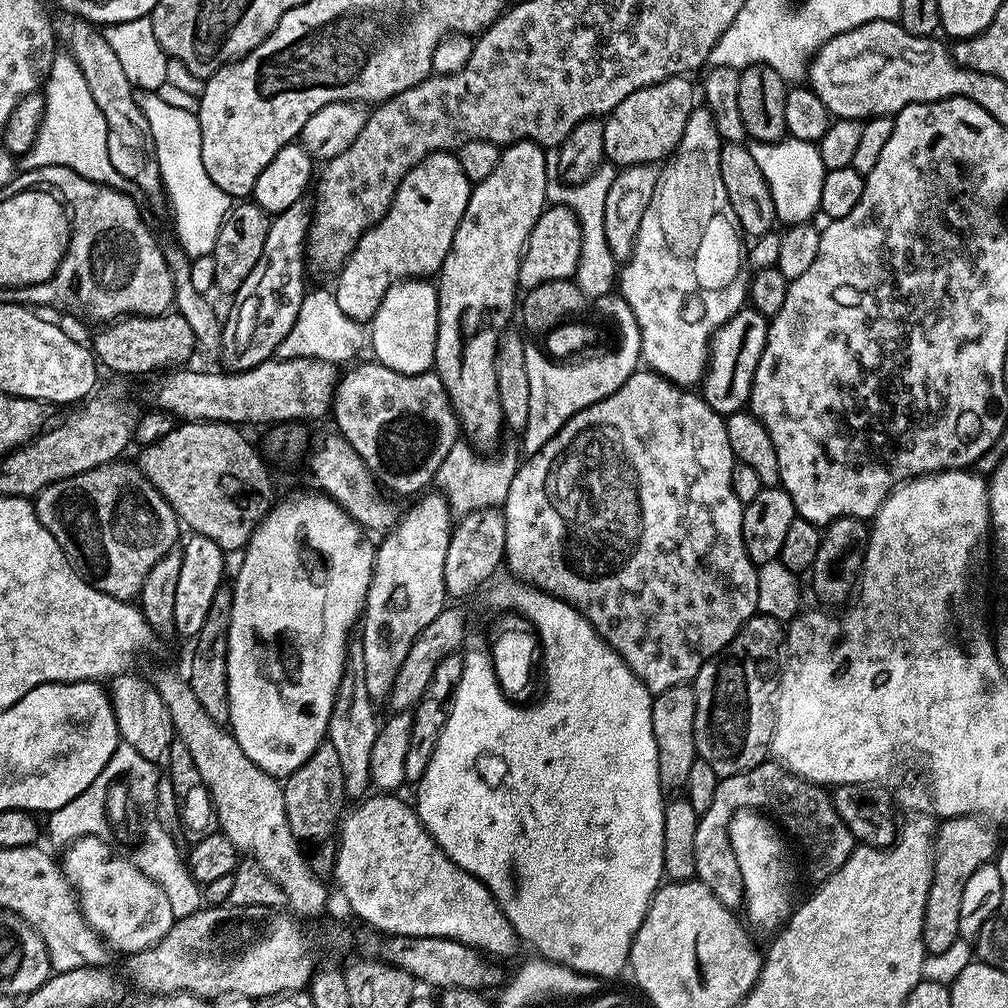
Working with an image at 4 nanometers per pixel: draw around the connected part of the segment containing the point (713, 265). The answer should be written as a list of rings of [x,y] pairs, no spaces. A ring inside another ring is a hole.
[[[706,106],[693,107],[675,152],[660,168],[658,186],[650,206],[646,206],[646,214],[642,214],[634,250],[618,272],[618,294],[628,303],[640,327],[641,361],[651,371],[681,386],[696,386],[703,381],[712,335],[748,300],[750,276],[747,271],[744,273],[746,244],[744,248],[730,194],[726,194],[726,185],[722,183],[721,143],[710,110]]]

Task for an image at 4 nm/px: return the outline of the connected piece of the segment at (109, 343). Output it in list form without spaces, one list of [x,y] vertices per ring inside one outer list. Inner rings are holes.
[[[169,310],[162,316],[122,316],[103,325],[104,328],[93,340],[90,340],[94,355],[101,365],[104,364],[112,372],[121,372],[124,376],[144,376],[147,372],[156,372],[159,368],[171,369],[183,365],[192,356],[192,348],[197,347],[196,338],[190,330],[190,322],[182,318],[179,312]]]

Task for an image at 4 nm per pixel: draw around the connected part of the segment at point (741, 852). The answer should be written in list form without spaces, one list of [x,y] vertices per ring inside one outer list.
[[[756,810],[735,812],[727,821],[726,829],[730,846],[734,850],[734,858],[738,858],[738,870],[742,876],[744,887],[742,912],[748,915],[747,927],[753,933],[775,934],[784,927],[794,908],[794,904],[788,901],[788,860],[784,857],[785,837],[781,829],[767,815]]]

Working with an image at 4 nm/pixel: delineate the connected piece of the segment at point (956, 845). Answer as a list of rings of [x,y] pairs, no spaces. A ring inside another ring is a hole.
[[[949,816],[939,821],[934,843],[935,860],[930,882],[929,897],[926,898],[926,914],[922,926],[925,953],[938,954],[960,939],[958,913],[962,911],[962,890],[978,866],[989,863],[997,855],[998,839],[995,827],[974,816]]]

